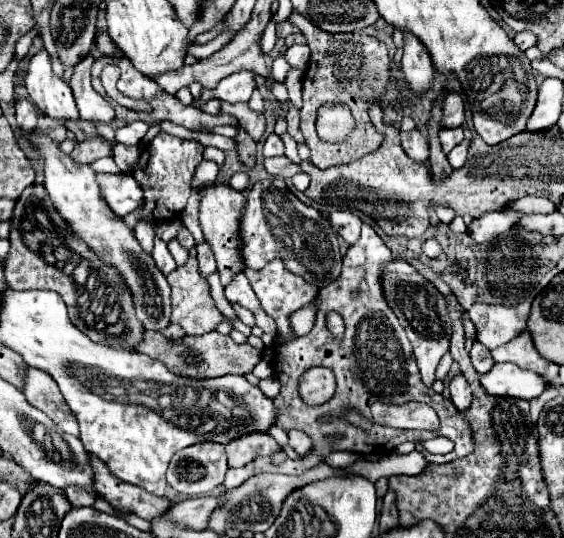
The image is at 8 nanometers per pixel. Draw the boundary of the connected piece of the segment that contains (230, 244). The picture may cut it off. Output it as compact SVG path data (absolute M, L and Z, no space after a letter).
M212 183L198 189L200 195L200 227L204 231L206 243L212 247L218 263L218 273L222 285L226 287L234 273L242 271L242 261L238 255L238 211L242 211L244 197L240 191L232 189L228 183Z

